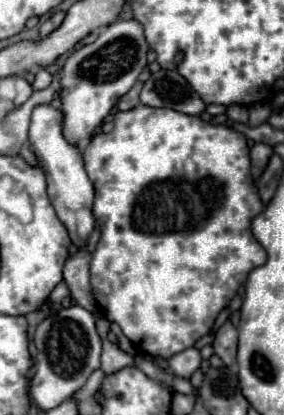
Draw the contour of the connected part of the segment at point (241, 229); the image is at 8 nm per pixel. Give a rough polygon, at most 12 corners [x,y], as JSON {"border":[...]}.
{"border":[[135,106],[83,150],[91,288],[171,358],[267,262],[247,138]]}

